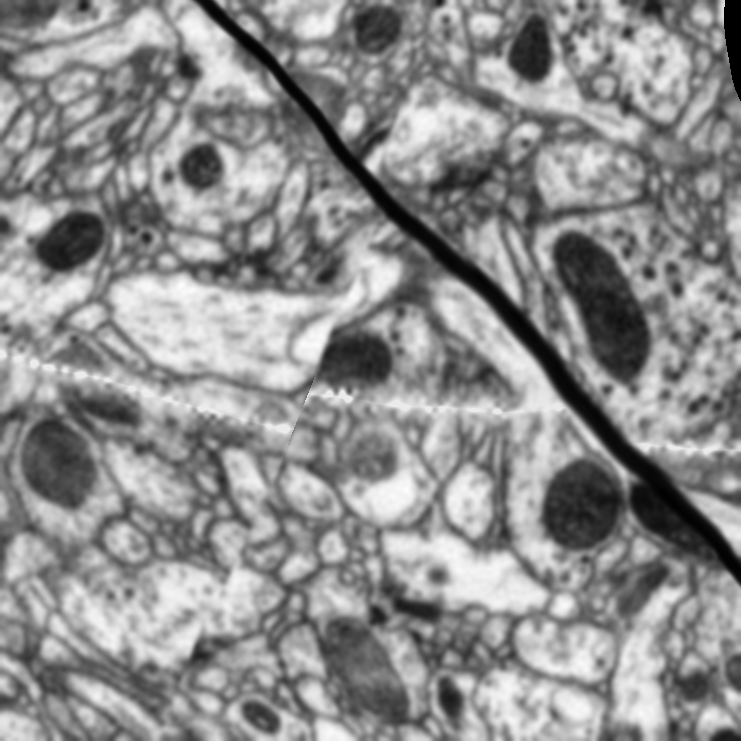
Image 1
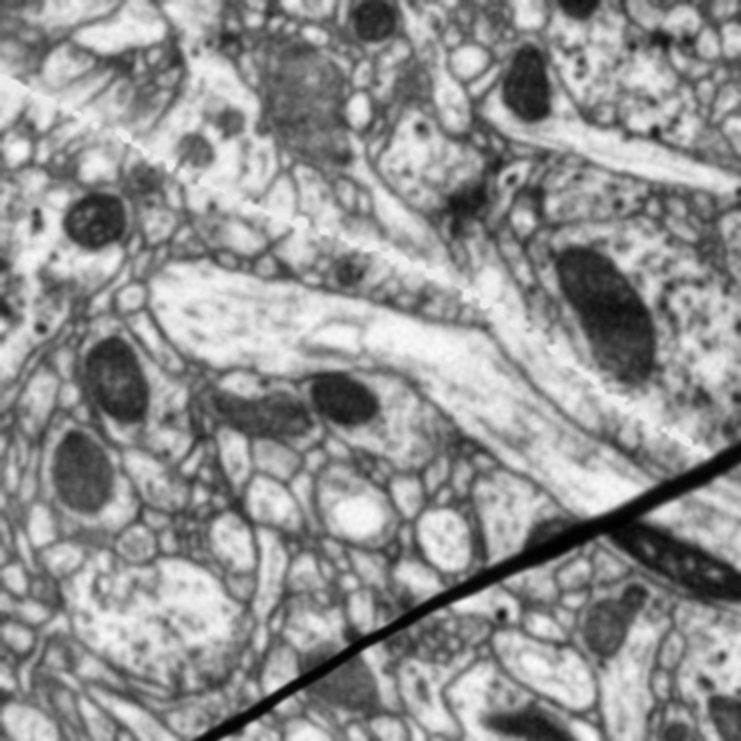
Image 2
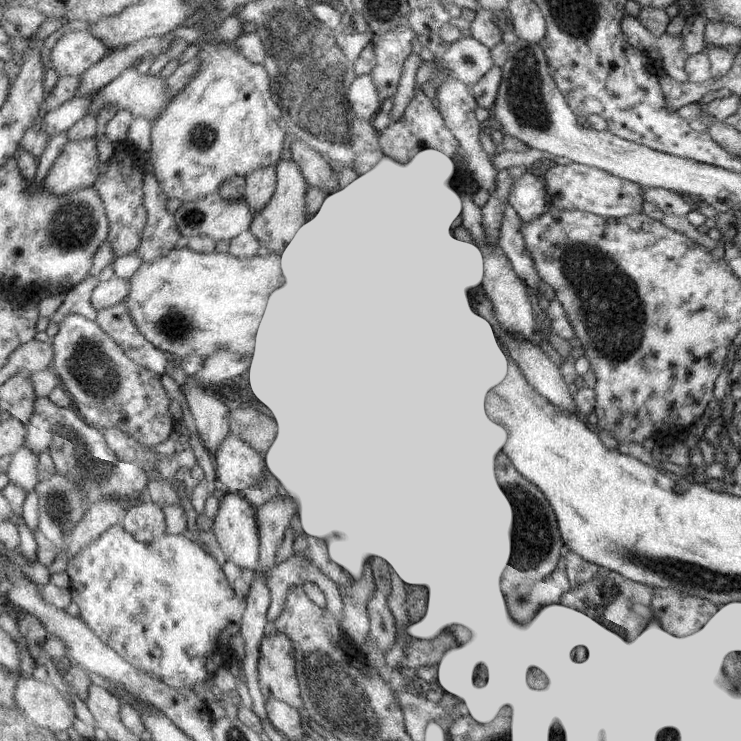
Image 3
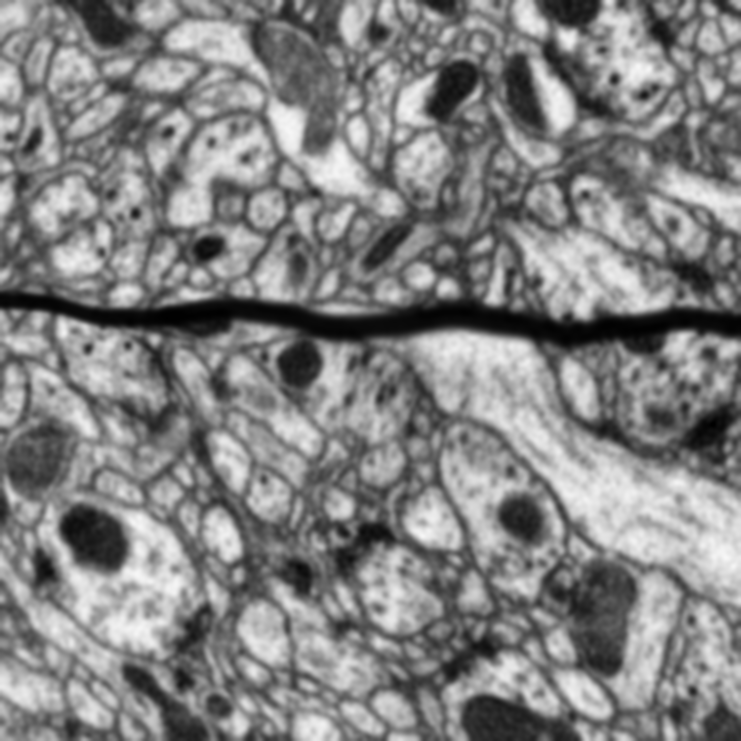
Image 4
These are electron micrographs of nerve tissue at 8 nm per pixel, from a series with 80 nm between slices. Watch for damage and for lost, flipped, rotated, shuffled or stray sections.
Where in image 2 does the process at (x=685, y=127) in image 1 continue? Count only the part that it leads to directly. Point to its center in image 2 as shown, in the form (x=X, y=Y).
(x=728, y=96)

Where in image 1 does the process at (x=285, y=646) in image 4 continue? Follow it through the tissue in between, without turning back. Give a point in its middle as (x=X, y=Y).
(x=301, y=651)

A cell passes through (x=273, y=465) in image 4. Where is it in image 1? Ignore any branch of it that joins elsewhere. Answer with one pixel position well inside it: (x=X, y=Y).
(x=300, y=443)

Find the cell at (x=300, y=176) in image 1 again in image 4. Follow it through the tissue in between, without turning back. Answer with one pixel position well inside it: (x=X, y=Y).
(x=285, y=274)

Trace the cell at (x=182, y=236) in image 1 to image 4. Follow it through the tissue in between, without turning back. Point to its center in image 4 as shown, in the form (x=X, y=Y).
(x=230, y=249)

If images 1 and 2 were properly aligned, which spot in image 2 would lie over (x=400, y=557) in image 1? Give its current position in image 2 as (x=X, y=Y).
(x=373, y=579)

